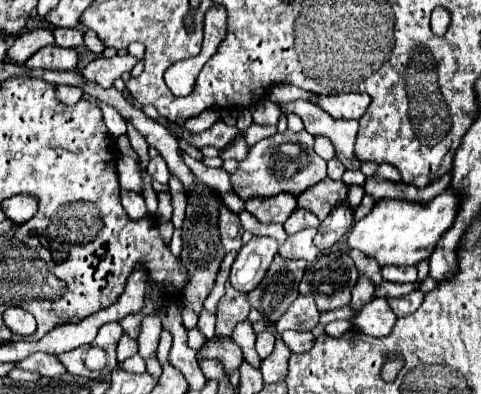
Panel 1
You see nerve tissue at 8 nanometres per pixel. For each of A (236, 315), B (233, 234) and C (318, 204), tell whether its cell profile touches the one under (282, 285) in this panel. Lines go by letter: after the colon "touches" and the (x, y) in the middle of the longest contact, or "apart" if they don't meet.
A: touches (248, 300)
B: apart
C: apart

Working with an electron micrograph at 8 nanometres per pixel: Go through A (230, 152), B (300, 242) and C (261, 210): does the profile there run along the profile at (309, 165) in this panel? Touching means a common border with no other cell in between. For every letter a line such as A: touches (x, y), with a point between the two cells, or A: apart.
A: touches (246, 156)
B: apart
C: touches (272, 196)

